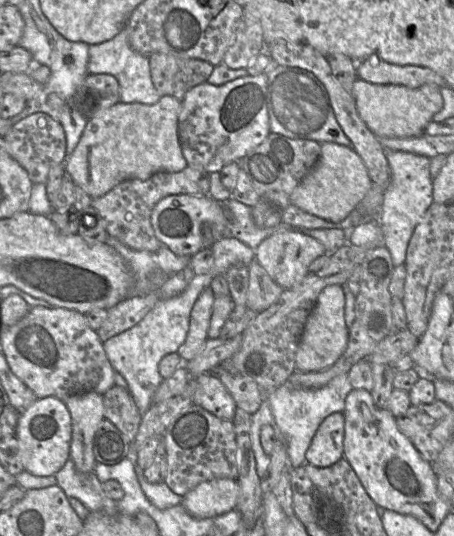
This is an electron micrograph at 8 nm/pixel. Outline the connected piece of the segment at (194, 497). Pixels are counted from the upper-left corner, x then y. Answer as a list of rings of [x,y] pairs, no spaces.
[[[236,479],[202,482],[186,493],[181,505],[195,518],[211,518],[235,510],[239,494]]]

